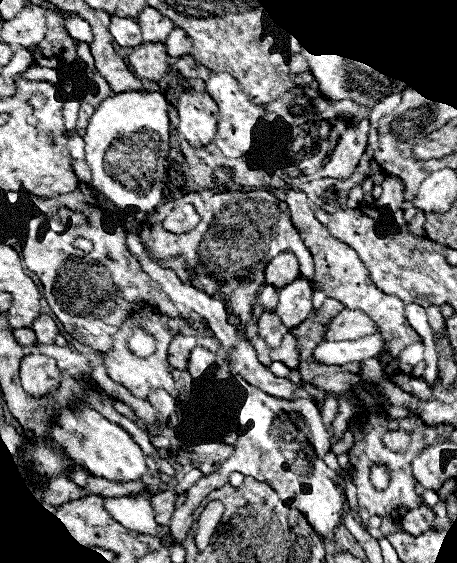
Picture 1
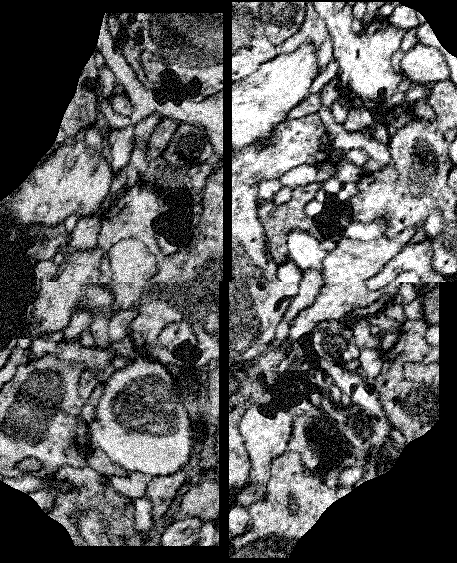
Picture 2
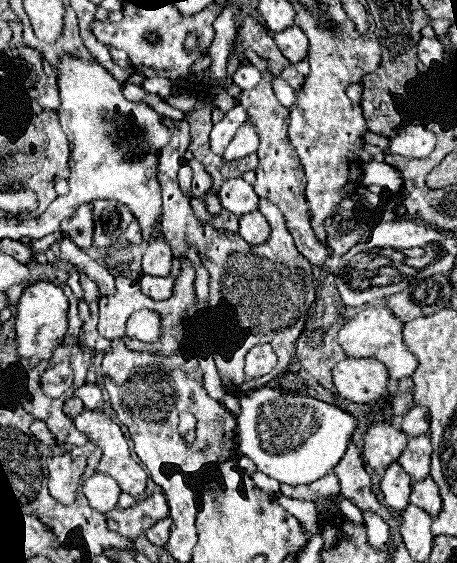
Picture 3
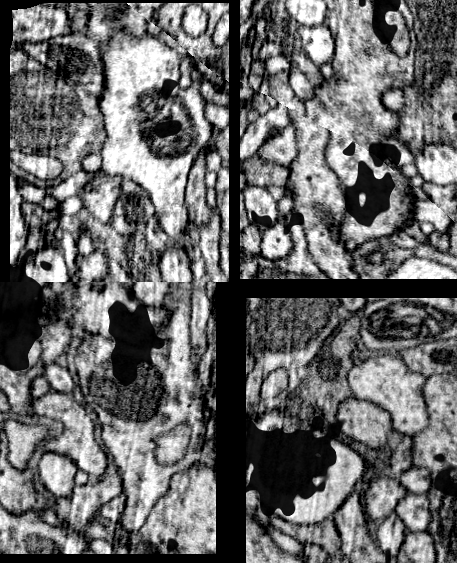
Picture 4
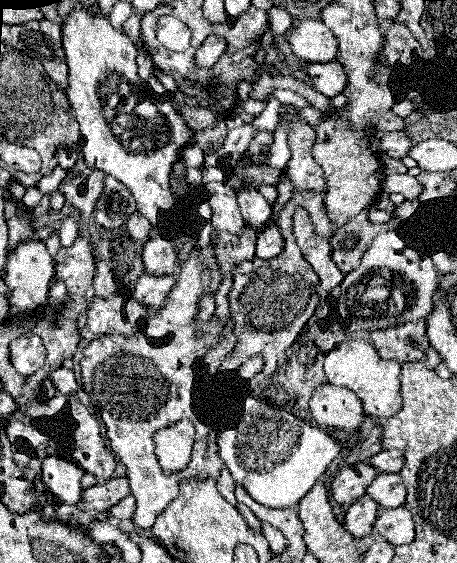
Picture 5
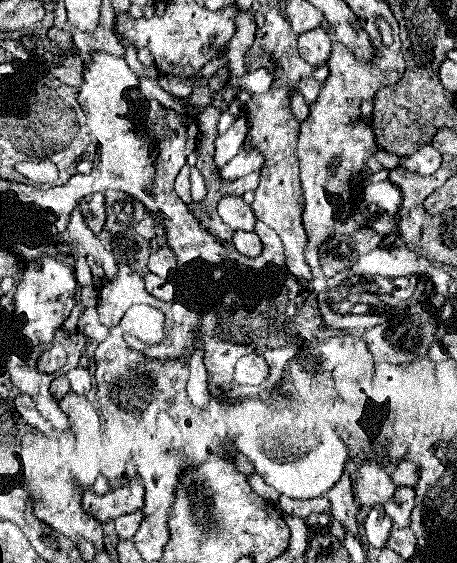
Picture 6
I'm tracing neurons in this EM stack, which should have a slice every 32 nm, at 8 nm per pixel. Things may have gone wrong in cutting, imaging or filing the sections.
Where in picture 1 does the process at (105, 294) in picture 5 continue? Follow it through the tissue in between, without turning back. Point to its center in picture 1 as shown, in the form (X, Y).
(163, 401)

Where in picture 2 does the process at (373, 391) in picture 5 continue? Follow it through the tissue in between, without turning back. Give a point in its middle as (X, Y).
(267, 429)

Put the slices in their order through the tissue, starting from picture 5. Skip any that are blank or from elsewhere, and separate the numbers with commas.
5, 4, 1, 3, 6, 2

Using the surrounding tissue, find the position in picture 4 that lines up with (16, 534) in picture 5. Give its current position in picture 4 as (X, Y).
(13, 532)

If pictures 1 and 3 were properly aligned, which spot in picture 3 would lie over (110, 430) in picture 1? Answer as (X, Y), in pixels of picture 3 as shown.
(58, 312)

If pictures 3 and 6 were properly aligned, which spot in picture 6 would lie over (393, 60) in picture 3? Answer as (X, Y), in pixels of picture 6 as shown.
(414, 78)

